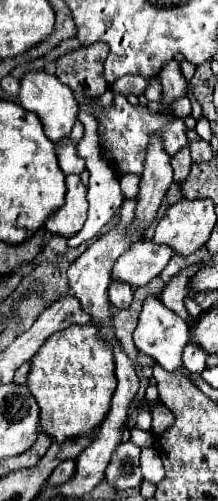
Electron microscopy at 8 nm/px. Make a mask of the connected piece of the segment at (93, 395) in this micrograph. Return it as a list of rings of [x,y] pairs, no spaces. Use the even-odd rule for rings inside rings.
[[[71,326],[63,334],[53,334],[31,358],[29,390],[35,396],[41,410],[41,428],[59,444],[69,438],[89,436],[99,426],[111,404],[111,396],[117,386],[115,366],[111,362],[111,350],[95,338],[95,326]]]

